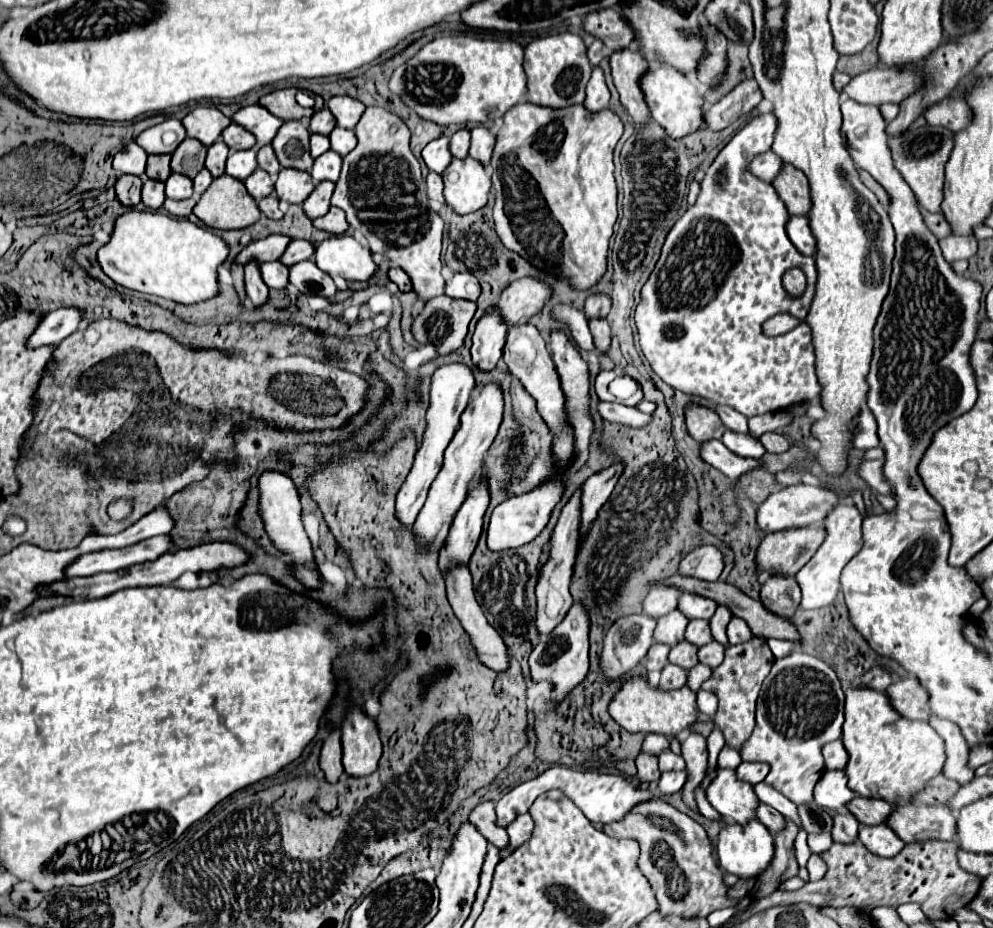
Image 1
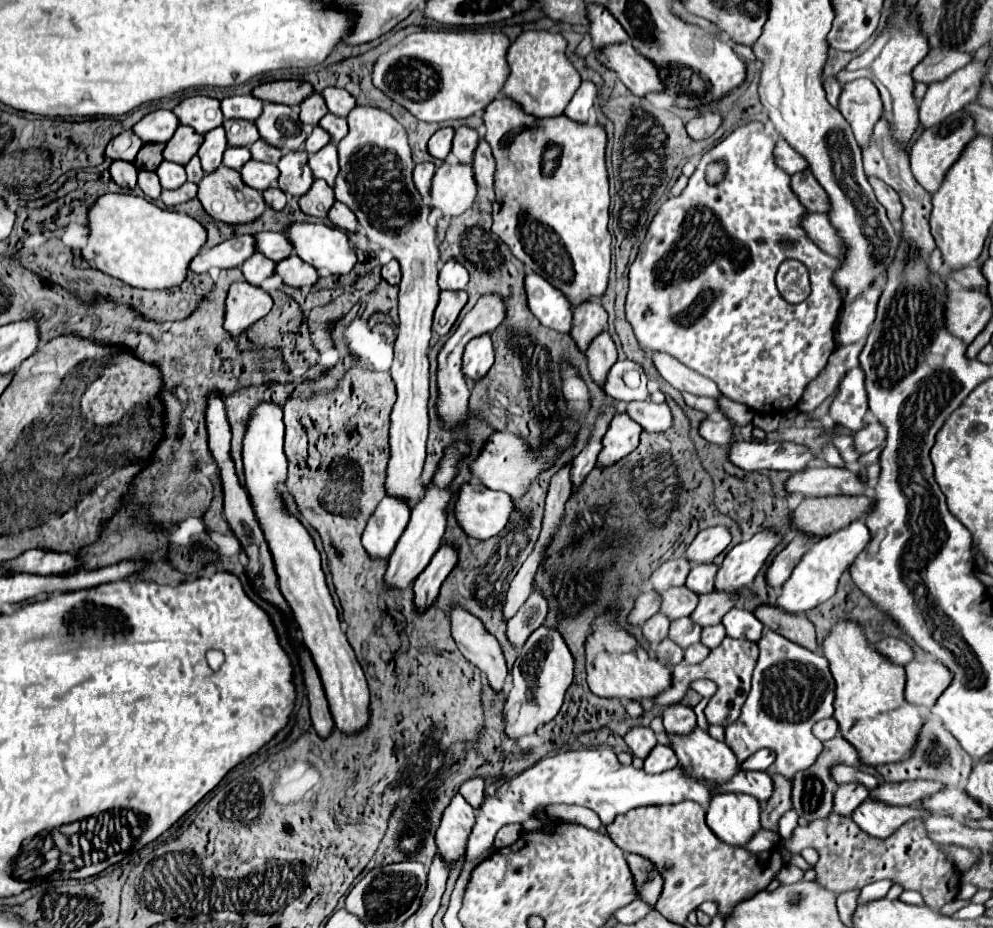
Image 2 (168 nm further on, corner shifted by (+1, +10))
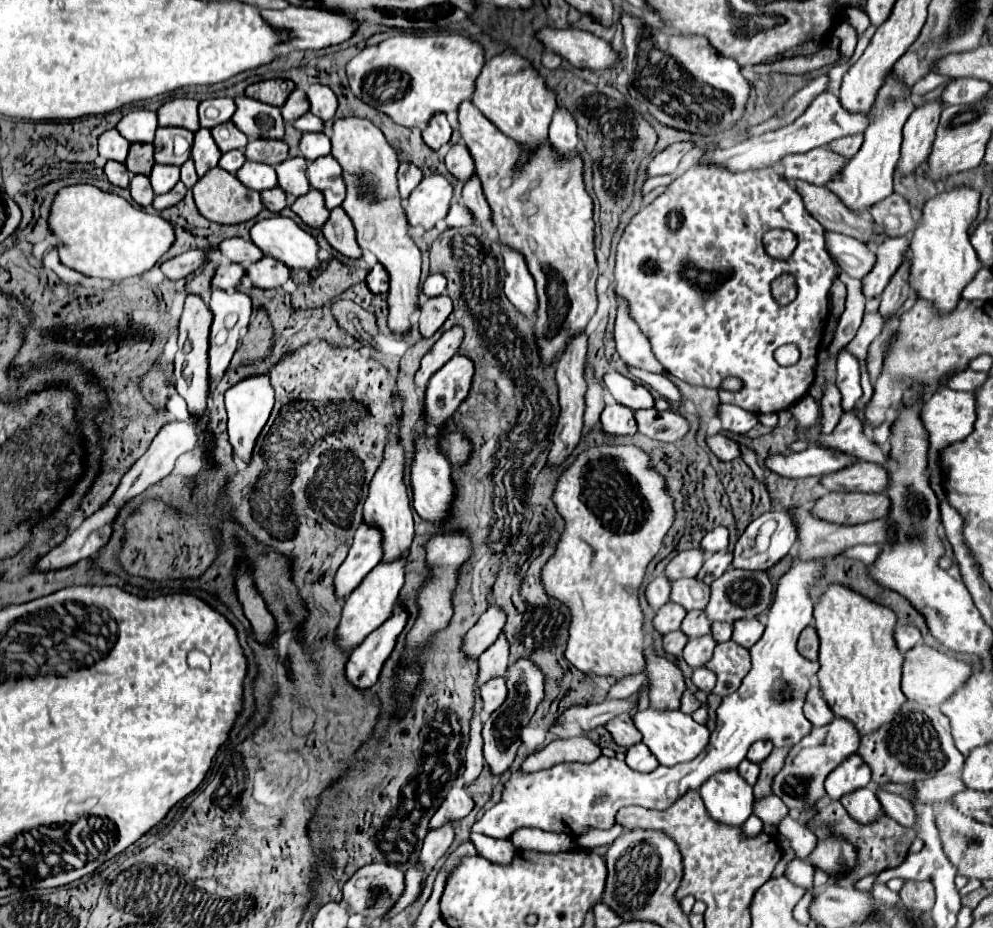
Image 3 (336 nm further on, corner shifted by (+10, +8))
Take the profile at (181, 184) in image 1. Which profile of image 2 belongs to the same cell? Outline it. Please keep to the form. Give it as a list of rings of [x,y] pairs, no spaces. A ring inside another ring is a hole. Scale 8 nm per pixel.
[[[162,162],[156,170],[158,178],[160,178],[160,184],[162,188],[166,190],[176,190],[178,186],[182,186],[186,182],[186,172],[184,172],[184,166],[176,164],[176,162]]]

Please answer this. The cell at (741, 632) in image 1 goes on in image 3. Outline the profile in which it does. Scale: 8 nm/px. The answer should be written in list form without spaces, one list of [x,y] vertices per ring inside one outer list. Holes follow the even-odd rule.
[[[745,618],[745,620],[737,620],[733,622],[733,636],[731,640],[741,644],[743,648],[751,648],[763,634],[763,624],[757,618]]]

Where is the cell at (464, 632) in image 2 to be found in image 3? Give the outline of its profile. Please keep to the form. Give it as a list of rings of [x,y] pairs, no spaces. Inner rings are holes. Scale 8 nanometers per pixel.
[[[493,678],[493,680],[485,682],[485,686],[479,686],[479,694],[483,700],[483,712],[491,714],[493,710],[497,710],[501,706],[501,702],[507,696],[505,678]]]

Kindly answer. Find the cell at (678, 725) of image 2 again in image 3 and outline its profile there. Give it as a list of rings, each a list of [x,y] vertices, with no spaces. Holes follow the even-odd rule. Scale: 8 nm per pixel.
[[[653,656],[647,662],[647,674],[651,680],[649,690],[651,706],[657,710],[679,710],[681,694],[685,692],[681,670],[673,662],[661,656]]]

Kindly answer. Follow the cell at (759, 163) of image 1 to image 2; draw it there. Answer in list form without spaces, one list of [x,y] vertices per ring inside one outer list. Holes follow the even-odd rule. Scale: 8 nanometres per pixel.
[[[780,140],[774,146],[774,156],[776,156],[776,164],[788,174],[796,174],[808,168],[808,162],[804,160],[804,156],[800,156],[786,140]]]

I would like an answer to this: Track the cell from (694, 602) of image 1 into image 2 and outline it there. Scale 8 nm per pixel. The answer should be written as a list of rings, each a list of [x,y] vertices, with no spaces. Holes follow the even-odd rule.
[[[708,562],[708,564],[692,564],[690,576],[686,580],[688,588],[694,588],[694,592],[698,594],[706,594],[714,590],[714,580],[716,580],[716,572],[718,566]]]

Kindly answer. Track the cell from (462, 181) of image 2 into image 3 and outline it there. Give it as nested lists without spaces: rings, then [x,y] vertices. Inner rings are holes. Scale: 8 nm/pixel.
[[[441,174],[425,176],[407,200],[407,220],[411,226],[421,224],[425,230],[433,228],[449,212],[453,198],[451,182]]]

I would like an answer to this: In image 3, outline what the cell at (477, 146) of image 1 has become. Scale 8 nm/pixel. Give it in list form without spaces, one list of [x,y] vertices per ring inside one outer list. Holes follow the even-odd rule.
[[[473,174],[473,178],[469,178],[469,182],[465,182],[465,186],[463,186],[463,204],[473,212],[477,222],[491,218],[491,210],[483,196],[481,180],[477,178],[477,174]]]

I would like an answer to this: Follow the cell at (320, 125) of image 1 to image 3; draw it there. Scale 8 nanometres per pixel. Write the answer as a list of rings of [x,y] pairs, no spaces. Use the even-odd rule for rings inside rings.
[[[293,90],[281,108],[285,122],[295,122],[297,118],[301,118],[307,112],[309,112],[309,100],[307,100],[307,94],[303,90]]]

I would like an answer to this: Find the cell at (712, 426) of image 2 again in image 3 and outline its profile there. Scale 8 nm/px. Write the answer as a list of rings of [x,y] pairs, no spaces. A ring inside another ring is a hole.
[[[725,434],[707,436],[707,446],[723,462],[729,462],[729,460],[733,460],[733,458],[739,456],[739,444],[733,438],[725,436]]]

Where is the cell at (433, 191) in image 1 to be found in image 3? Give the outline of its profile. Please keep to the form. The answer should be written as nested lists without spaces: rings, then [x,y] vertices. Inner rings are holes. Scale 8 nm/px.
[[[401,164],[399,166],[399,174],[397,174],[397,180],[399,180],[399,192],[401,192],[401,198],[403,202],[409,198],[409,194],[415,190],[415,186],[421,182],[423,174],[421,170],[415,166],[415,164]]]

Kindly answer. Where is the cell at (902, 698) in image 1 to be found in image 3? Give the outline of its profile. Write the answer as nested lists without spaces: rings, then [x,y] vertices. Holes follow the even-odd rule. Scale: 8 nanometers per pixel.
[[[917,644],[913,650],[905,654],[903,664],[903,682],[901,690],[907,696],[907,700],[919,702],[923,706],[939,706],[943,704],[957,688],[965,684],[965,680],[971,674],[971,666],[965,662],[959,662],[947,654],[941,654],[925,644]]]

